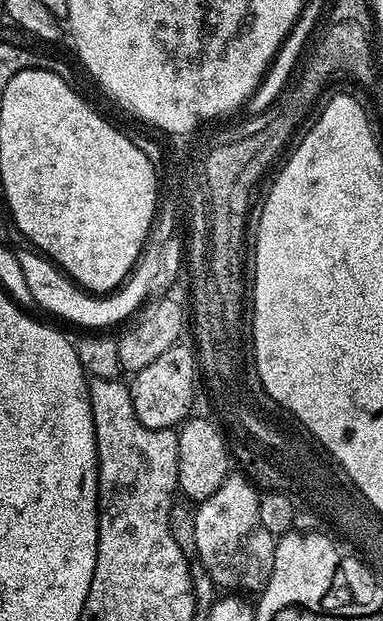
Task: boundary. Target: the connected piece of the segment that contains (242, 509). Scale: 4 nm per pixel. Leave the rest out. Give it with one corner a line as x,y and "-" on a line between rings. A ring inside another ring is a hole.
242,473
229,474
226,480
223,481
223,486
218,489
210,497
210,499
201,502
195,510
195,527
194,537
198,548
198,555
204,567
204,570
210,575
213,584
217,588
234,591
240,590
261,592
266,583
269,582
270,575
274,569
274,551
276,550
277,540
270,535
266,528
262,528
258,519
259,510
258,503
261,496
256,487

